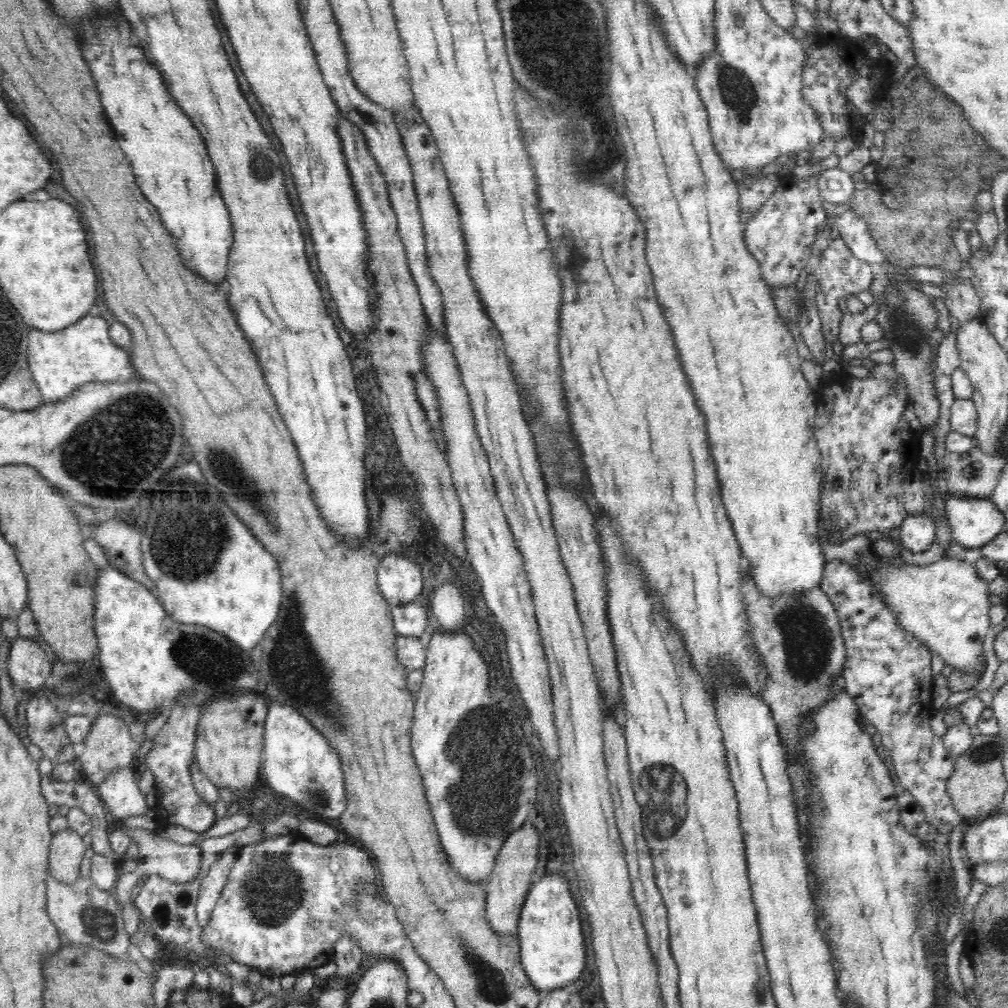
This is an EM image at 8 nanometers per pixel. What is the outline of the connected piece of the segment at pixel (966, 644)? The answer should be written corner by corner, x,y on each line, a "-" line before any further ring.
873,548
870,549
869,557
875,559
874,566
871,568
854,566
854,568
859,571
858,574
867,574
877,582
876,587
880,587
884,603
892,609
892,614
896,615
898,623
904,627
904,630
922,641
930,651
940,655
945,664
950,664
962,673
969,673
980,667
986,668
986,663
980,663
980,660
983,658
983,642
990,626
988,614
992,602
988,590
989,583
977,574
975,564
948,556
929,565
910,565
904,562
902,566
882,566
881,557
873,552

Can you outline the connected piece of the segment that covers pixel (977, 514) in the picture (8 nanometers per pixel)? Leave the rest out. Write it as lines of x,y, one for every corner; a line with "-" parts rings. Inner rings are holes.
940,497
946,504
946,521
953,540
964,547
982,547
1003,532
1006,518
991,498

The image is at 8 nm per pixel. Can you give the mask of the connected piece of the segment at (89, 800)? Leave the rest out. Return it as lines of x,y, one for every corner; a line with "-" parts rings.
46,774
41,780
41,791
49,806
68,806
79,808
90,818
93,825
92,851
100,852
106,857
114,856
106,831
107,808
96,792
96,788
81,783
77,778
63,783
52,774

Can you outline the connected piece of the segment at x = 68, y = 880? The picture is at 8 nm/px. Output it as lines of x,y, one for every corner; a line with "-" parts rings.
67,827
52,836
49,850
49,874
62,884
74,884
80,876
80,862
86,846
75,830

